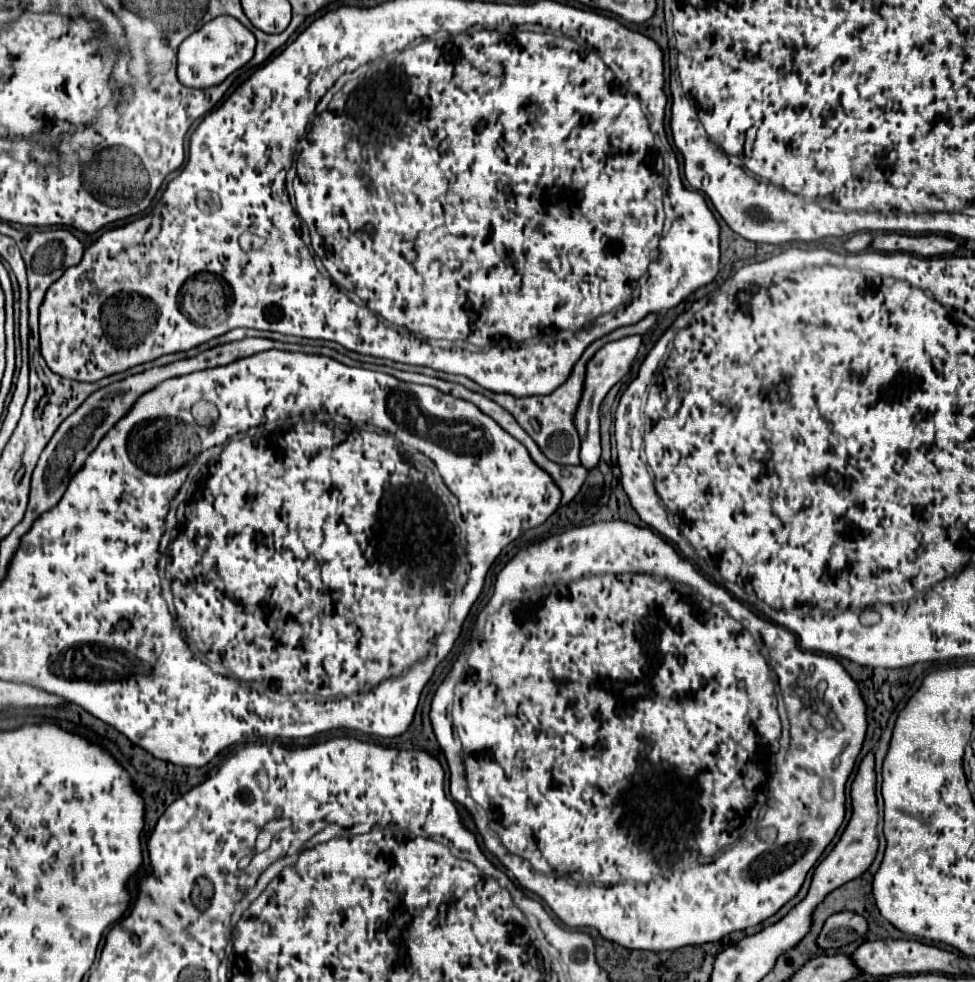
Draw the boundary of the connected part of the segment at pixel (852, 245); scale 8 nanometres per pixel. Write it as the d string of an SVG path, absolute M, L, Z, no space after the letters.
M855 234L843 244L843 248L847 252L863 252L869 248L869 244L871 244L871 234Z

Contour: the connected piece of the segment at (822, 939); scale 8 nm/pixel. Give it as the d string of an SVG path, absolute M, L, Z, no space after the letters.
M839 912L825 920L815 942L823 950L843 948L845 944L859 940L865 932L867 932L867 922L863 916L853 912Z

